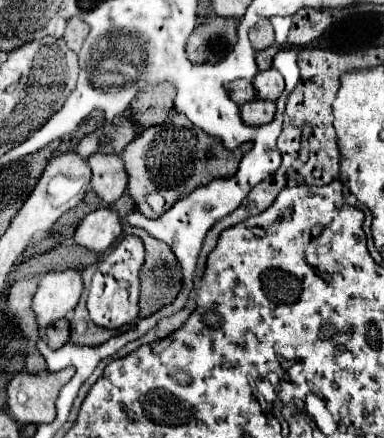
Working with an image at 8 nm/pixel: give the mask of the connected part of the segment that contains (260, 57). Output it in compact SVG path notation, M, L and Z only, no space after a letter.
M271 45L269 49L265 49L265 51L257 51L257 55L255 55L255 61L257 61L257 67L259 67L259 71L263 71L263 69L269 69L271 67L271 61L273 61L273 57L275 57L275 53L281 49L281 45Z

